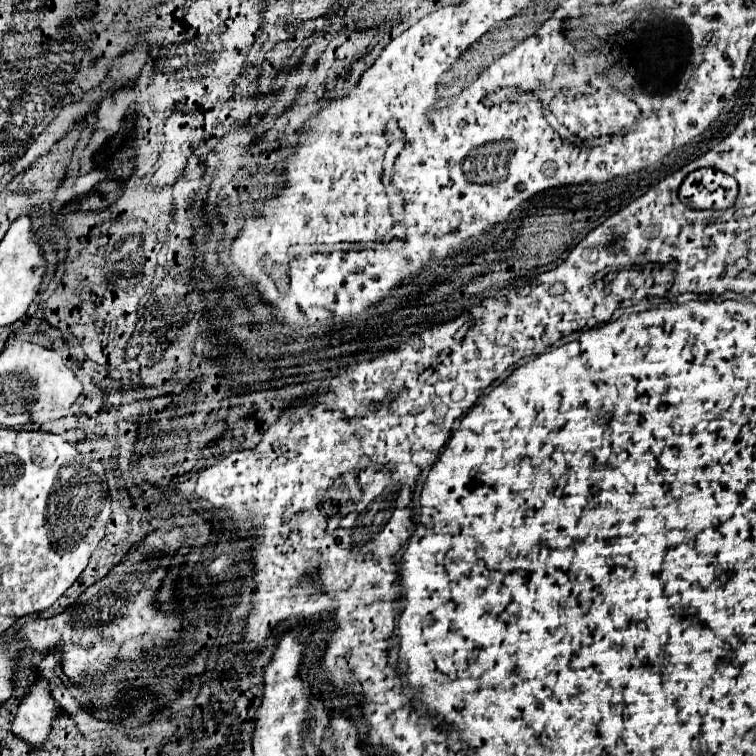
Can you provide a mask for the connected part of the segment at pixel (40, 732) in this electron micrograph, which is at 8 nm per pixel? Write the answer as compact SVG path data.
M41 677L33 685L29 685L27 697L19 705L17 717L13 721L13 733L29 747L41 749L49 739L49 731L57 713L59 707L51 697L49 685L45 685L45 679Z

